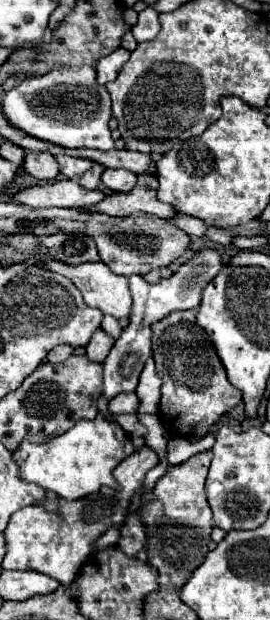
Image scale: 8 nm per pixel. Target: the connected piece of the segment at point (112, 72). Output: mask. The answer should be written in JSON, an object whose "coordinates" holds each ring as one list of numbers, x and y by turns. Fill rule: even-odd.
{"coordinates":[[119,47,117,51,109,53,107,57,101,57,97,63,97,81,101,81,101,85,107,85,109,81,115,81,119,75,119,69,125,65,125,61,129,59,129,51]]}

